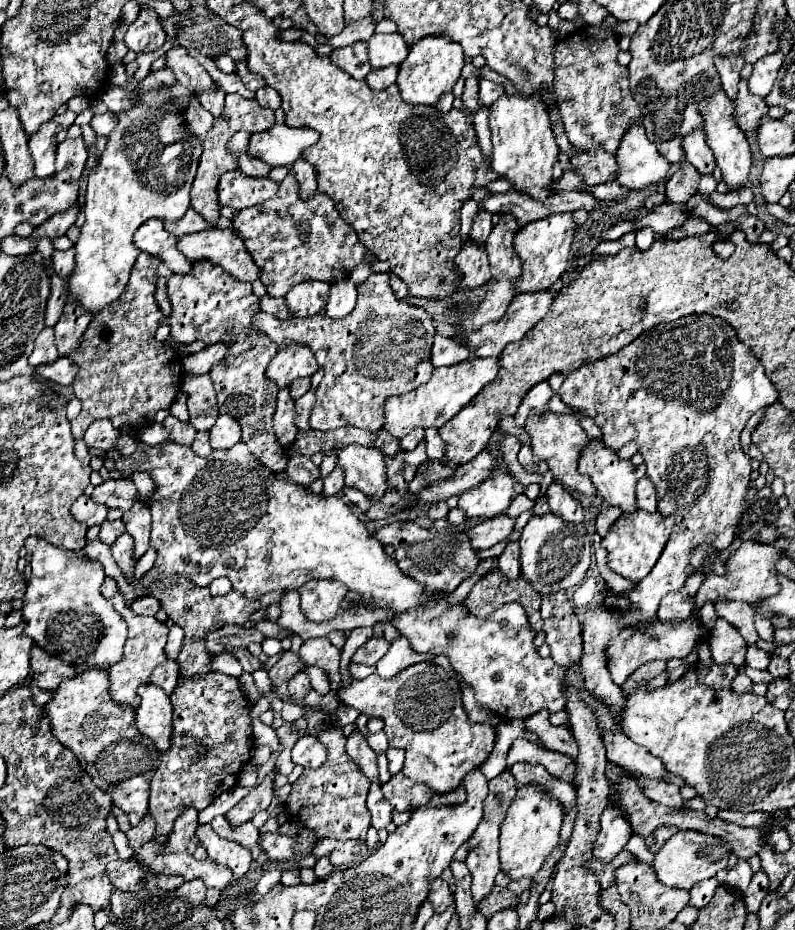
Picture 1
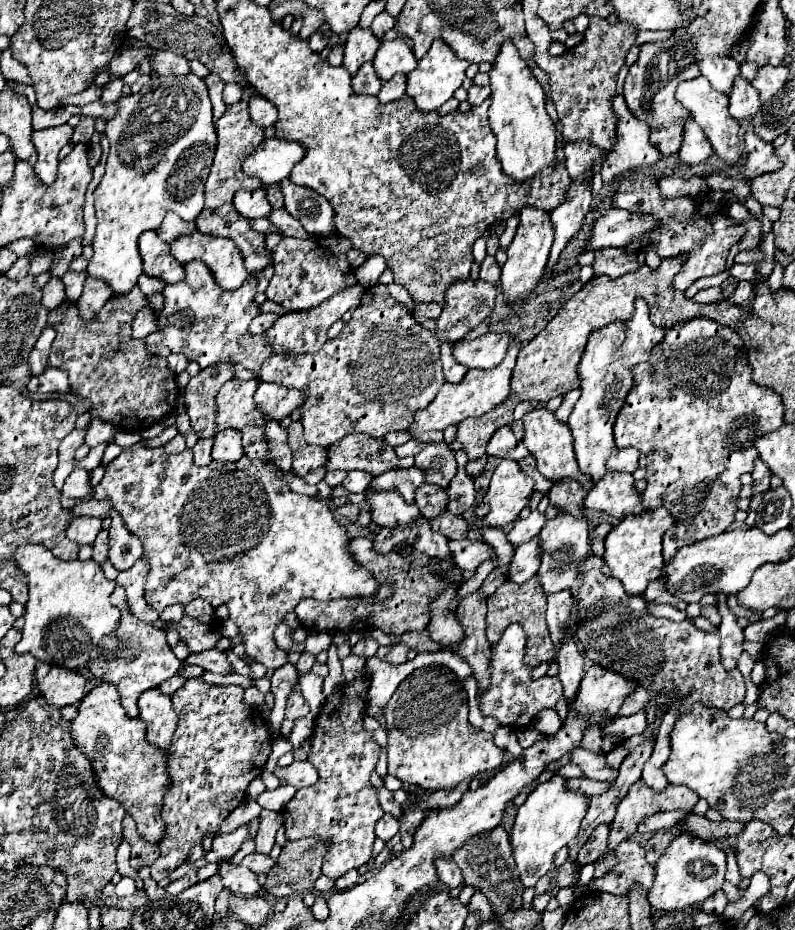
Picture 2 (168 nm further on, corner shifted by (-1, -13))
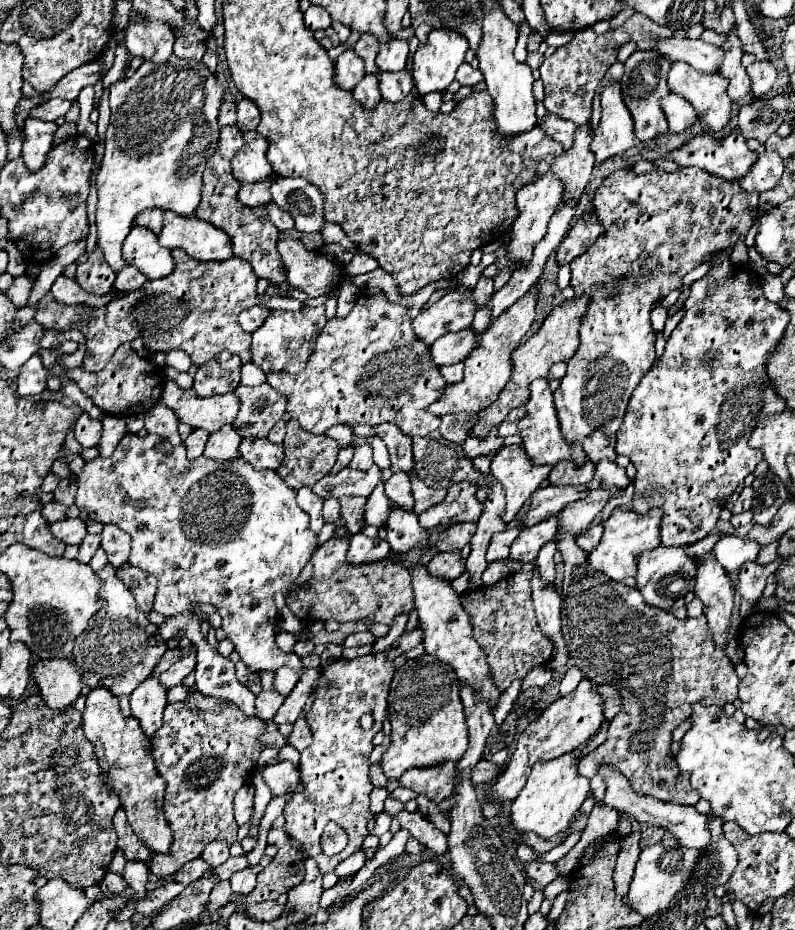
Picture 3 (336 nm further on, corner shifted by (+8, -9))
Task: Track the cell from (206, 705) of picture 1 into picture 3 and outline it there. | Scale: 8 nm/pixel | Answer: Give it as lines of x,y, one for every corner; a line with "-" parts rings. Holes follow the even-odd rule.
185,702
167,704
163,726
155,732
155,738
151,740
153,744
151,750
155,756
155,766
167,782
163,812
165,812
165,820
173,830
173,844
167,854
151,856
147,864
151,874
159,878
175,874
185,862
199,858
203,848
213,840
223,840
229,844
235,842
239,826
233,818
233,798
237,790
247,782
251,770
257,764
261,752
259,736
263,734
263,730
265,730
265,722
257,716
245,716
235,702
225,702
215,710
191,710
185,706

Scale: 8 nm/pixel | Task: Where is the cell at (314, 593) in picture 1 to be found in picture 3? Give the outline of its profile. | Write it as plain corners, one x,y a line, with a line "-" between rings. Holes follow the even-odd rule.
333,536
317,548
311,562
307,562
307,570
303,570
303,578
299,578
299,582
315,578
315,586
311,586
311,590
305,592
295,590
295,594
287,594
289,610
303,622
325,622
333,618
341,624
369,618
385,626
393,626
399,614
409,616
409,612
413,610
413,594
411,576
407,574
407,568
399,566
399,562
393,562
391,558
359,566
347,564
347,546
347,536

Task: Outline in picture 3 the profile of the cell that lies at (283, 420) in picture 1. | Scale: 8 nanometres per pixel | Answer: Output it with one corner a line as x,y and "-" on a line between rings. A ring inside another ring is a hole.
245,438
239,454
255,468
277,470
283,462
283,446
269,442
269,438

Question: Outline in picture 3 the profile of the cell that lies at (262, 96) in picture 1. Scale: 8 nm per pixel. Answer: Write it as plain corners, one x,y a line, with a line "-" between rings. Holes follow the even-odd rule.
243,98
237,102
237,126
239,126
239,130
243,130
243,132
255,130
259,120
261,120
261,114
259,114
259,108
255,106
255,102
251,102
249,98

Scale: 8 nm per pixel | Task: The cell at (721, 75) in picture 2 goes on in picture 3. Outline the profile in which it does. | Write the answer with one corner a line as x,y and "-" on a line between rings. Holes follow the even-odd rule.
665,38
655,46
663,56
669,60
681,60
693,66
703,74
715,74
723,62
723,48
713,44
705,44
703,40
679,40
679,38

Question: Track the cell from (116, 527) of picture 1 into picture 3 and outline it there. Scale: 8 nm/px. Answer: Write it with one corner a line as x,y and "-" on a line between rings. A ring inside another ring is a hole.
87,534
87,538
81,542
79,546
79,554
77,554
77,560
79,562
89,562
91,556
95,554
95,550
99,548
99,534

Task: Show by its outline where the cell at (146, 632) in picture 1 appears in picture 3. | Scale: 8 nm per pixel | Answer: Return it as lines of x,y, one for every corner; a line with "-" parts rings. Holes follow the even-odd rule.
107,564
103,570
95,572
99,580
105,582
103,592
107,598
107,606
91,618
87,630
77,638
71,660
77,664
85,684
89,688
105,686
109,688
121,704
121,714
127,718
129,712
129,696
131,692
147,680
155,666
159,664
161,656
165,654
167,646
159,638
157,626
147,620
147,614
137,610
133,594
127,590
127,586
117,578
117,572
111,564

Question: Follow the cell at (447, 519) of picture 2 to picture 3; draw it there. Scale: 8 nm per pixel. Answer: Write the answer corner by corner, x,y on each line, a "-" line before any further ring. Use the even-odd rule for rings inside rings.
473,522
455,524
455,526
449,526
447,530
435,528
435,530
429,532
429,540
431,540
433,548
437,548
441,552
461,550
465,544
469,544
469,540
475,534
475,530
477,530
477,526

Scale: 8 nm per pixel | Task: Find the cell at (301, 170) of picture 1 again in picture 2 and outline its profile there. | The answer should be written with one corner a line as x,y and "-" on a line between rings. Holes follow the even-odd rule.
288,178
280,182
286,210
300,220
308,234
334,234
334,210
330,202
306,186
296,186

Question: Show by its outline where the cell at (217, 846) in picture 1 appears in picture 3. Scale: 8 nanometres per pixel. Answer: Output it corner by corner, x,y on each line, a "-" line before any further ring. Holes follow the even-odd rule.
245,868
245,870
241,870
241,872
235,872
235,874
229,878
229,882
231,882
231,890
233,890
235,894
243,896
243,894
249,894
249,892
255,888
255,874
253,874
249,868

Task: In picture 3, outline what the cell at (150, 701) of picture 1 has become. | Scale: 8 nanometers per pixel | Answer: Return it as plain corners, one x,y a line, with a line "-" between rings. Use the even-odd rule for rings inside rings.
155,676
147,678
137,690
131,694
131,714
139,718
143,732
151,738
163,724
163,710
167,704
167,690
159,686

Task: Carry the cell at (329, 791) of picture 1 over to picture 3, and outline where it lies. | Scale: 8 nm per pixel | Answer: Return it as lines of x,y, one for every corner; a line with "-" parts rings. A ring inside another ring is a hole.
367,654
367,656
359,656
359,658
353,658
353,660
335,660
331,662
329,666
323,668
321,672
321,682
319,682
319,688
317,688
317,696
315,696
315,702
311,706
311,710
307,712
305,720
311,728
311,734
313,734
313,742
307,750
301,752
301,762
299,762
299,770
301,770
301,782
303,782
303,790
301,792
295,792
295,796
287,802
285,810
283,810
283,816
285,816
285,832
289,834
291,840
297,840
303,850
309,854
309,858
313,858
321,870
321,874
327,874
327,872
335,872
337,864
341,860
345,860
347,856
351,856
353,852
361,850
361,844
365,840
365,836
369,834
367,832
367,822
371,818
371,810
369,810
369,794
373,790
373,784
369,780
369,754
373,750
373,736
381,730
383,726
383,720
385,720
385,712
387,712
387,692
389,692
389,684
391,684
391,678
393,678
393,664
389,660
385,660
385,654
-
325,682
331,682
333,686
327,688
-
367,712
373,712
373,718
375,718
375,724
373,728
369,730
363,730
359,726
359,718
-
327,822
335,822
339,824
347,836
349,836
349,842
345,846
343,852
339,852
337,856
327,856
323,854
323,850
319,848
319,836
325,828

